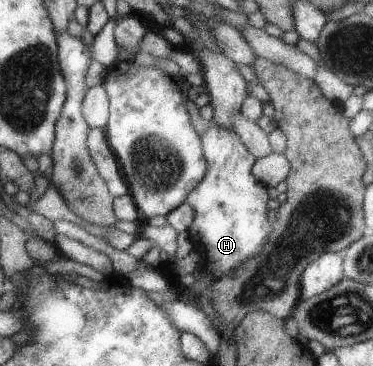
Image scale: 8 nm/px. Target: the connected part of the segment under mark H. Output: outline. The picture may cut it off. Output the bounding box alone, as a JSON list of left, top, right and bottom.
[186,119,272,280]

